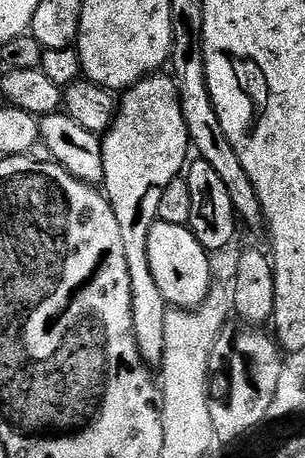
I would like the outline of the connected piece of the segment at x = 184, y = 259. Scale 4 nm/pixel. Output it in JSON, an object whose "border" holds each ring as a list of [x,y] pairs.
{"border":[[[155,222],[148,232],[148,265],[156,288],[166,301],[167,307],[180,310],[197,310],[212,289],[210,283],[211,255],[202,247],[200,240],[192,233],[189,225]]]}

